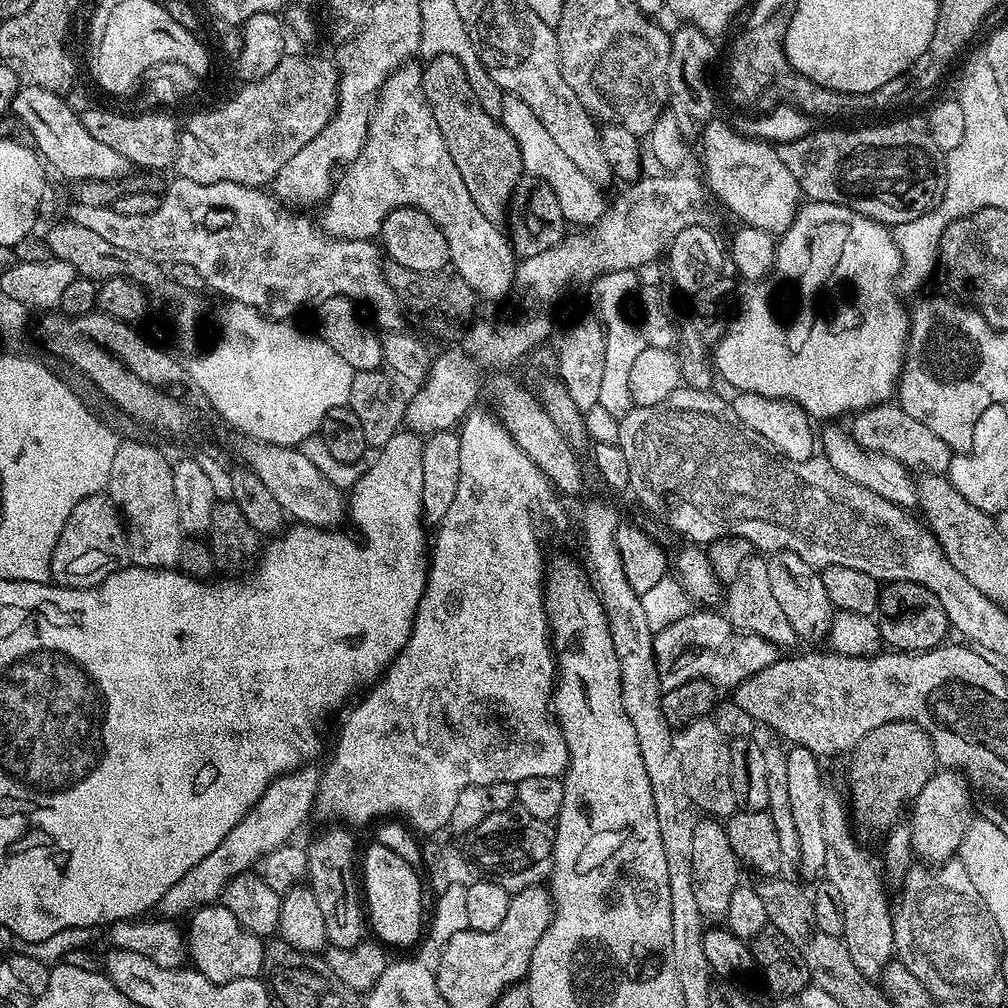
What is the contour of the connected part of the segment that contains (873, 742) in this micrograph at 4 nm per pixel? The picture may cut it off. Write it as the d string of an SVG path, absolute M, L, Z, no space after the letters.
M895 720L870 730L854 749L856 765L848 776L848 792L852 795L852 812L864 828L887 833L901 819L904 803L915 801L916 795L938 771L934 746L917 724Z

